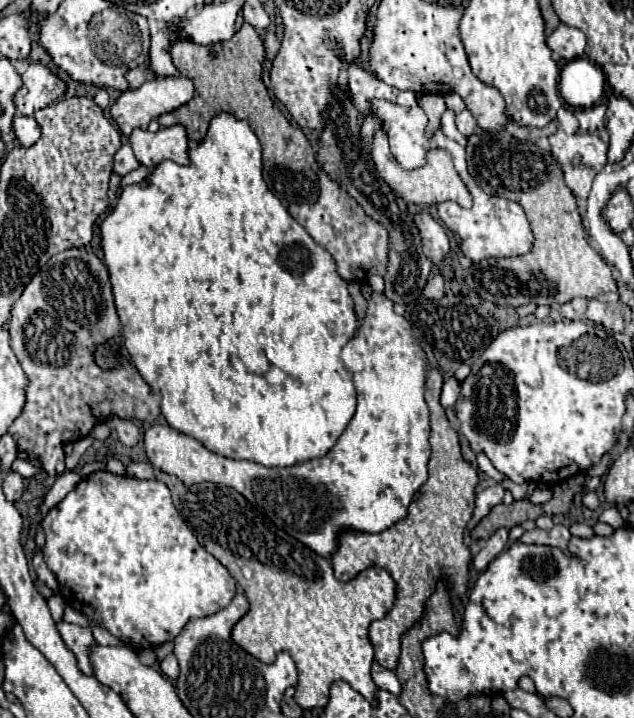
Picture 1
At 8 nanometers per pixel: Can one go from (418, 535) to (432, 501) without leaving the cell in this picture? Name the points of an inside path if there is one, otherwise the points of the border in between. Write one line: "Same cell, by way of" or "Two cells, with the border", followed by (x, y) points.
Same cell, by way of (430, 518)

